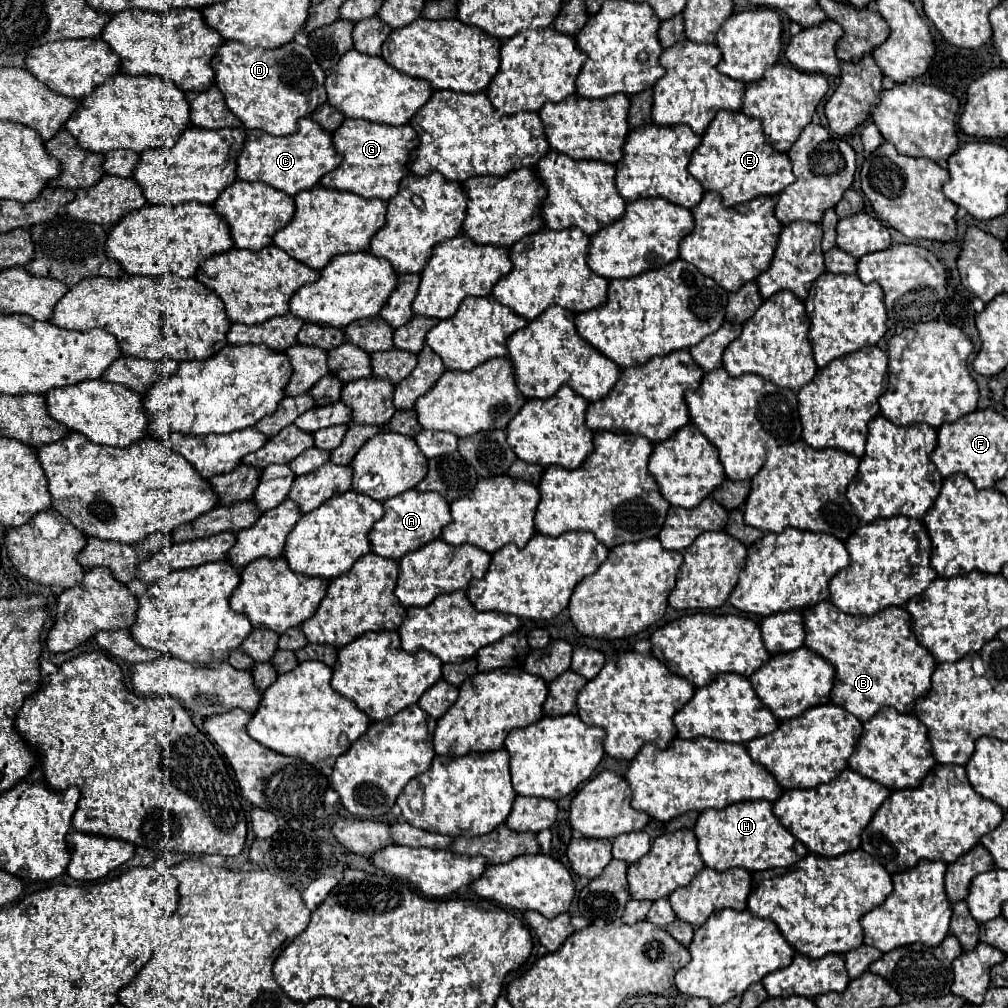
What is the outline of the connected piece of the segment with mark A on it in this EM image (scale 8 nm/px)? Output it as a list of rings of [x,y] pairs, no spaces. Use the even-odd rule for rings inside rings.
[[[409,489],[397,497],[391,497],[383,503],[385,515],[371,527],[369,531],[369,543],[371,551],[381,557],[389,559],[401,559],[405,553],[419,549],[421,545],[437,539],[441,535],[441,529],[451,521],[449,515],[449,503],[435,493],[419,493],[417,489]]]

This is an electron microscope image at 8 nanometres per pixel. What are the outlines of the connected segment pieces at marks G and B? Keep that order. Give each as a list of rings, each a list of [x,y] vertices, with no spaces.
[[[345,119],[341,127],[333,133],[333,147],[341,155],[339,167],[321,179],[321,185],[337,191],[351,191],[367,199],[389,201],[397,189],[399,181],[409,173],[407,161],[411,149],[417,147],[417,133],[411,125],[377,125],[365,119]]]
[[[831,601],[803,611],[805,645],[835,667],[831,703],[851,711],[861,723],[879,709],[893,707],[911,713],[915,699],[931,689],[935,659],[921,647],[911,631],[911,617],[903,607],[887,607],[875,615],[847,615]]]

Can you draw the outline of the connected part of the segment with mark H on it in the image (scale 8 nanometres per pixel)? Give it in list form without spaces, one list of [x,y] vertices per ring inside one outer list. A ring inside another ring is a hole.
[[[739,801],[719,811],[703,811],[693,827],[693,833],[699,843],[701,859],[715,871],[727,871],[733,867],[743,867],[747,871],[791,867],[809,853],[807,847],[773,815],[771,801]]]

